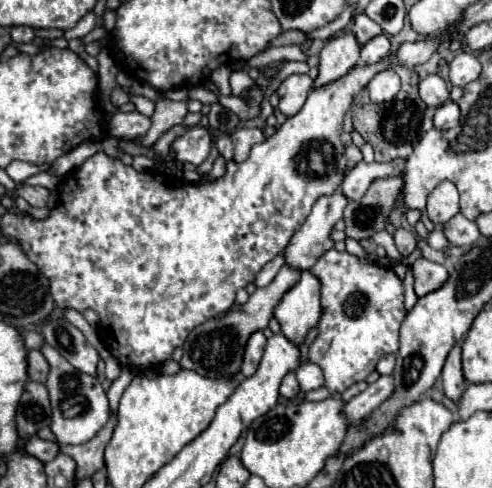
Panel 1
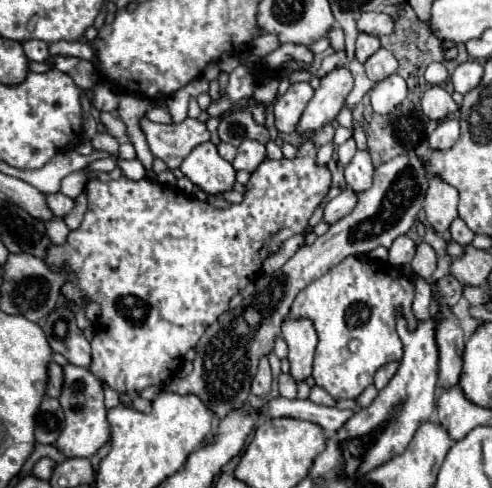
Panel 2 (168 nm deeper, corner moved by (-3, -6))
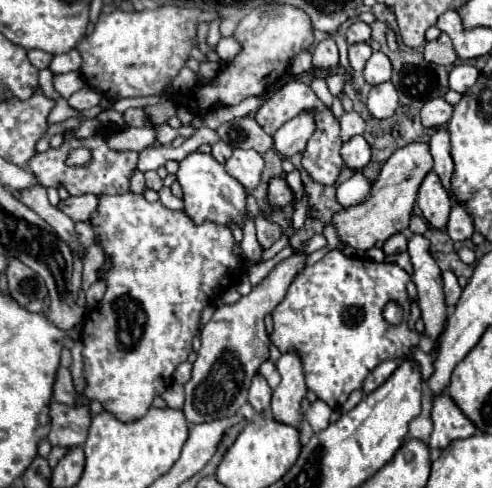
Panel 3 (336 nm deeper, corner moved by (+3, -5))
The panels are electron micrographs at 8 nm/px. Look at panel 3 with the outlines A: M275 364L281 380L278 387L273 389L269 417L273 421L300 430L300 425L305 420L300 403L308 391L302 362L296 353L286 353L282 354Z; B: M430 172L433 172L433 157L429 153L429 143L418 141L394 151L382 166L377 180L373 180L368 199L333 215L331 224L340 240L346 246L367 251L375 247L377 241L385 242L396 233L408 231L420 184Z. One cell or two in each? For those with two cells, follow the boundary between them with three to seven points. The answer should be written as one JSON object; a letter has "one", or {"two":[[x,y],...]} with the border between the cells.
{"A":"one","B":"one"}

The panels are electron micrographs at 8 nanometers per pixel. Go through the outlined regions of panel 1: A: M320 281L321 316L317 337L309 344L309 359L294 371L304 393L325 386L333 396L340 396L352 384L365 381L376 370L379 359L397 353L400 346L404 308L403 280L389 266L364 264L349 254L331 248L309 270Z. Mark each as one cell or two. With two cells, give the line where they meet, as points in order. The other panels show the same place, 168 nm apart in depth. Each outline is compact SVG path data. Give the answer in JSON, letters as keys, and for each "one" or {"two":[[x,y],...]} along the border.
{"A":{"two":[[308,361],[311,361],[320,369],[323,374],[324,385]]}}

